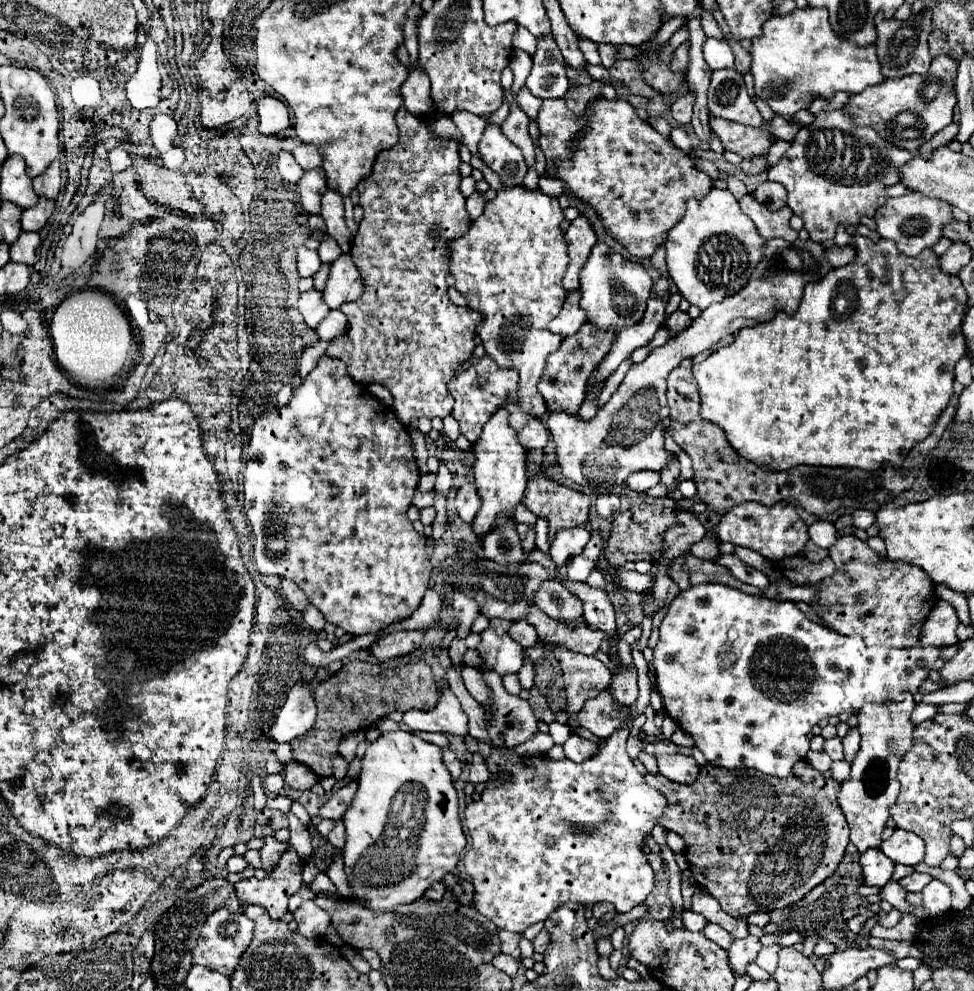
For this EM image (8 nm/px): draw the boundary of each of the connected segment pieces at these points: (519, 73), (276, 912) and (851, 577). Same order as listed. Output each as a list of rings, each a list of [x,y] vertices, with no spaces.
[[[515,49],[511,55],[511,67],[515,73],[515,81],[513,81],[513,95],[516,96],[519,92],[519,87],[525,83],[529,71],[531,71],[531,55],[525,53],[523,49]]]
[[[287,849],[281,857],[281,863],[277,869],[273,869],[273,873],[269,873],[263,881],[251,877],[245,881],[235,883],[235,893],[237,893],[237,901],[241,905],[261,905],[269,911],[271,919],[281,919],[287,913],[287,901],[293,893],[297,893],[303,887],[303,861],[299,859],[299,855],[295,853],[295,849]]]
[[[843,535],[829,549],[829,557],[835,561],[837,571],[833,577],[823,579],[819,591],[819,607],[813,611],[825,621],[827,627],[841,635],[859,635],[869,645],[885,647],[909,647],[917,645],[921,625],[929,615],[929,609],[937,603],[931,581],[921,567],[909,563],[881,561],[867,543],[855,535]]]

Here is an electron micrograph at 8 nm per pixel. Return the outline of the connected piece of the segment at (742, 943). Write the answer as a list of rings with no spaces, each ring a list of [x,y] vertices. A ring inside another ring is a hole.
[[[747,935],[747,937],[743,937],[743,939],[733,941],[731,947],[727,949],[731,969],[737,971],[737,975],[743,975],[745,969],[747,969],[747,965],[749,965],[751,961],[755,961],[755,957],[757,957],[757,953],[759,953],[761,947],[763,947],[763,945],[761,945],[759,937],[755,937],[755,935]]]

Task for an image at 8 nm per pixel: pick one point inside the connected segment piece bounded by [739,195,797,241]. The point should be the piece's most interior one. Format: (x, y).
(776, 224)

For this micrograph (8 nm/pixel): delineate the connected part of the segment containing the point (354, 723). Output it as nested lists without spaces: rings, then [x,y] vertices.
[[[351,661],[327,681],[319,683],[313,693],[317,701],[317,721],[313,729],[291,741],[293,759],[307,765],[319,777],[329,775],[329,765],[335,757],[339,741],[353,731],[367,731],[391,711],[431,711],[437,705],[437,687],[431,667],[417,661],[399,669],[381,669],[373,663]]]

